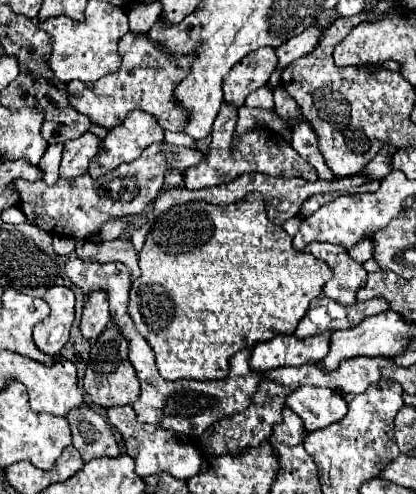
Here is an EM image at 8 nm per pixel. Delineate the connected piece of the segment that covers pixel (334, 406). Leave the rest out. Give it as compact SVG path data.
M302 386L300 390L294 390L288 396L286 406L292 408L304 420L304 428L308 432L338 422L346 416L348 410L344 394L312 386Z

